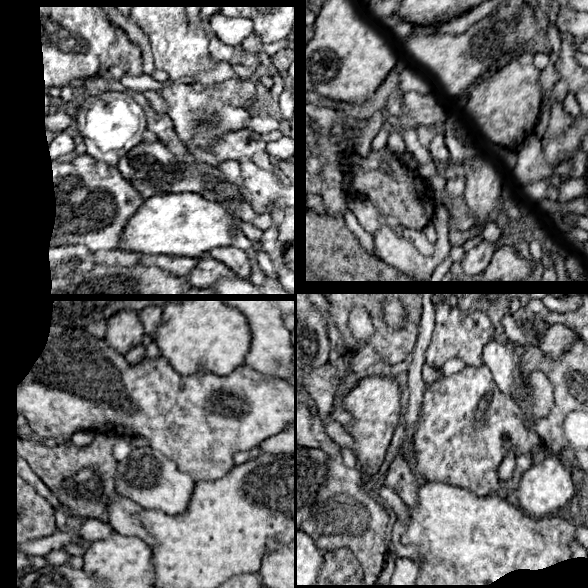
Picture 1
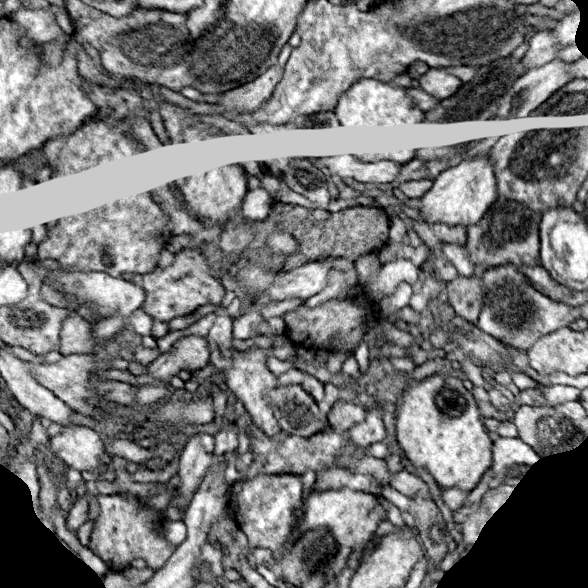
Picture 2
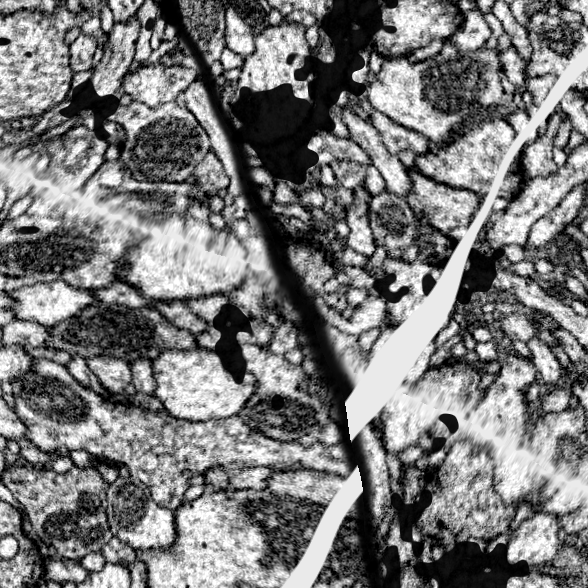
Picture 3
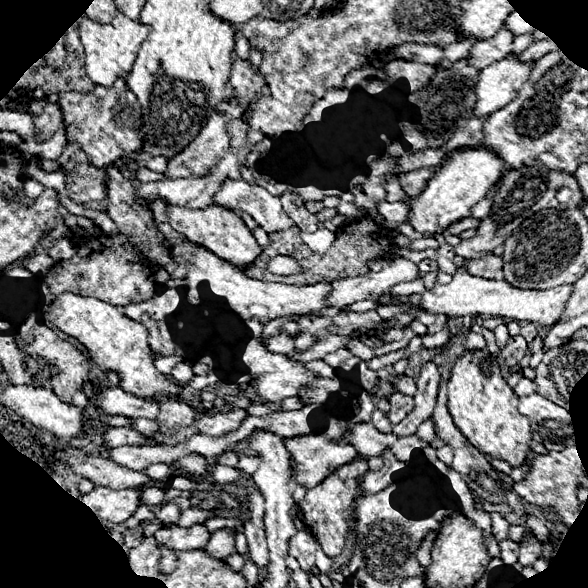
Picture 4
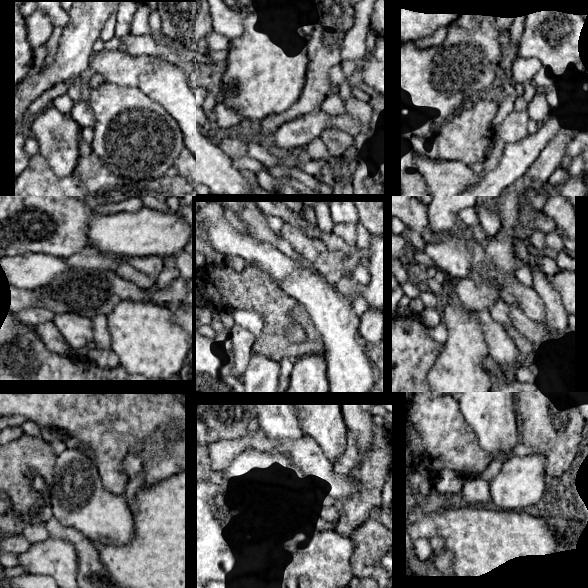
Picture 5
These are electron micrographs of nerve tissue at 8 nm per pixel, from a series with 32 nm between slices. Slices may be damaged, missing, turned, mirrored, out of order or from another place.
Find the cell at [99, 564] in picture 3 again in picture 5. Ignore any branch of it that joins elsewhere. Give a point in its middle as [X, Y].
[38, 533]

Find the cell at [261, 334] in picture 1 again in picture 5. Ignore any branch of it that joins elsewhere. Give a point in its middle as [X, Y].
[208, 387]

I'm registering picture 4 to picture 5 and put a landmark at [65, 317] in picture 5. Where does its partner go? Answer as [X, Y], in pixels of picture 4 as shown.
[426, 77]

